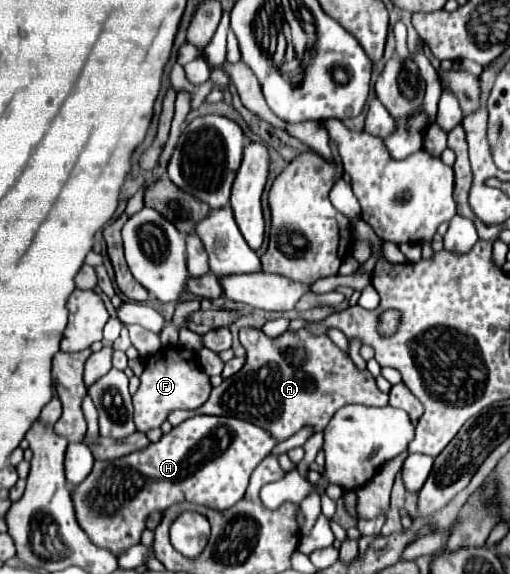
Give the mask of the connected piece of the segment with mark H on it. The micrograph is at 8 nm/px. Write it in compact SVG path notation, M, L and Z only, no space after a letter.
M195 415L183 421L181 425L173 427L157 443L149 443L145 449L139 449L137 453L129 453L113 461L95 461L89 477L81 481L71 495L77 523L93 541L93 545L107 549L119 557L129 547L139 543L141 533L145 531L145 521L153 511L165 511L181 501L193 501L195 505L205 505L217 511L233 507L245 495L251 471L259 465L263 457L271 453L275 443L277 441L267 431L247 421L235 417Z

